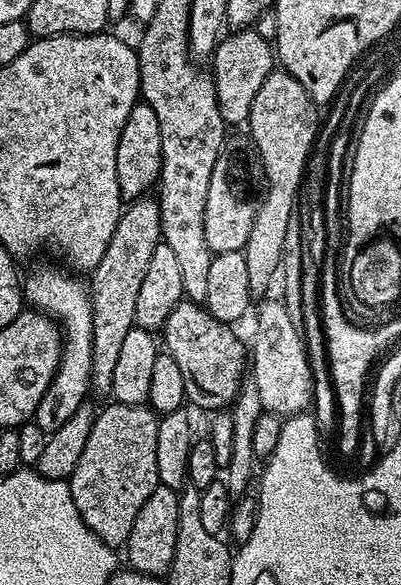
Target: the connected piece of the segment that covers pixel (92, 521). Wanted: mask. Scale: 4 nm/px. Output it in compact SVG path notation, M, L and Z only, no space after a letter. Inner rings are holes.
M111 401L110 406L94 415L92 432L88 432L88 444L80 464L69 478L72 500L88 528L104 540L104 544L115 548L125 547L128 532L136 520L136 512L144 500L160 484L156 468L156 434L159 415L149 405L129 406Z

